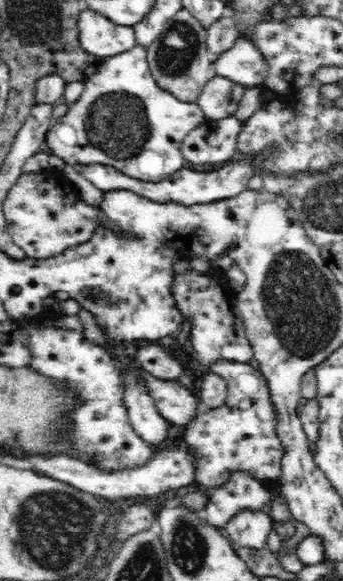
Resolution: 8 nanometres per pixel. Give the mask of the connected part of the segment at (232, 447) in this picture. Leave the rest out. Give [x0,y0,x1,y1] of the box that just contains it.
[185,362,286,489]

